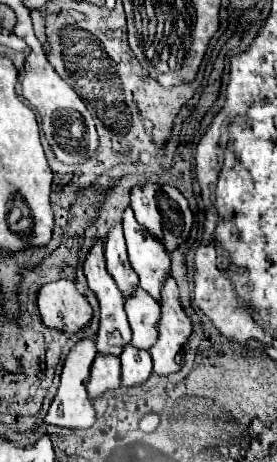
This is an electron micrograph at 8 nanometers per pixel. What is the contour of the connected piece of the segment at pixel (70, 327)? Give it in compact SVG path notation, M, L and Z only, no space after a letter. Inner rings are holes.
M67 279L43 285L37 303L43 323L67 335L75 335L83 327L89 327L93 319L91 305L75 289L75 283Z

